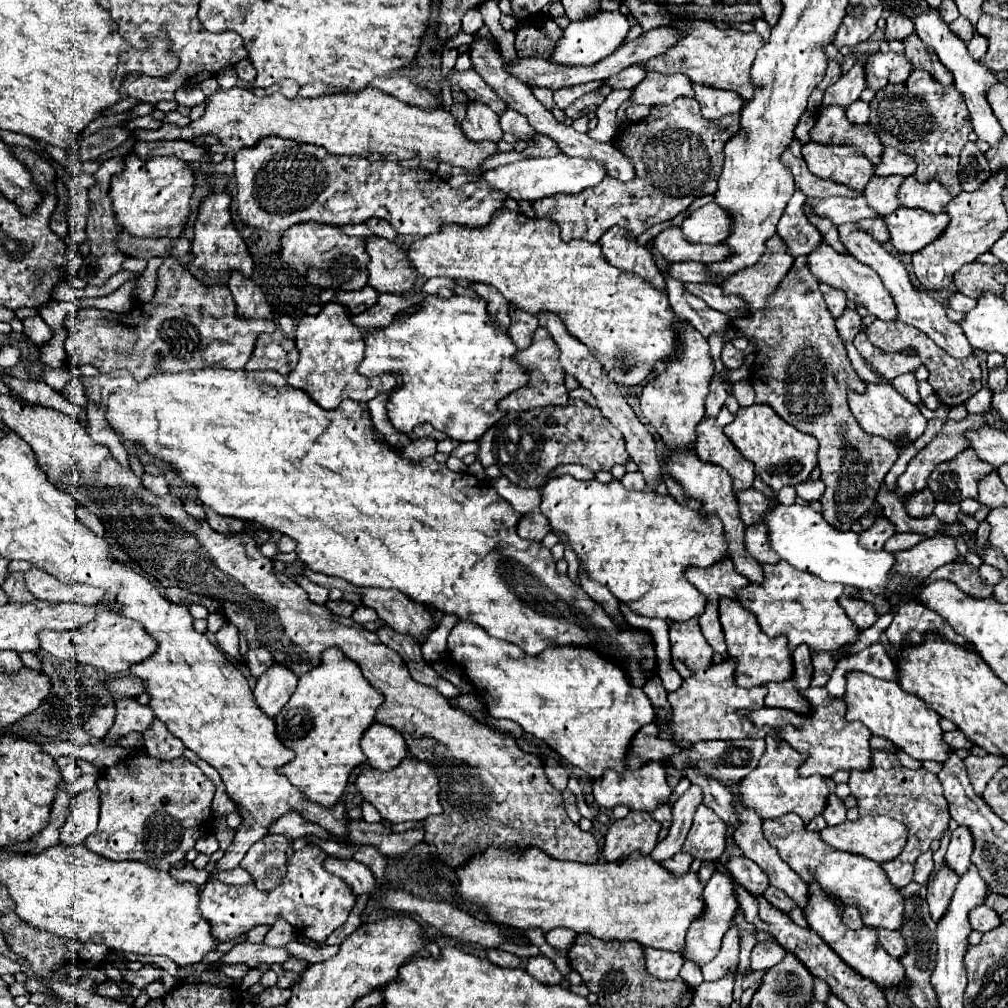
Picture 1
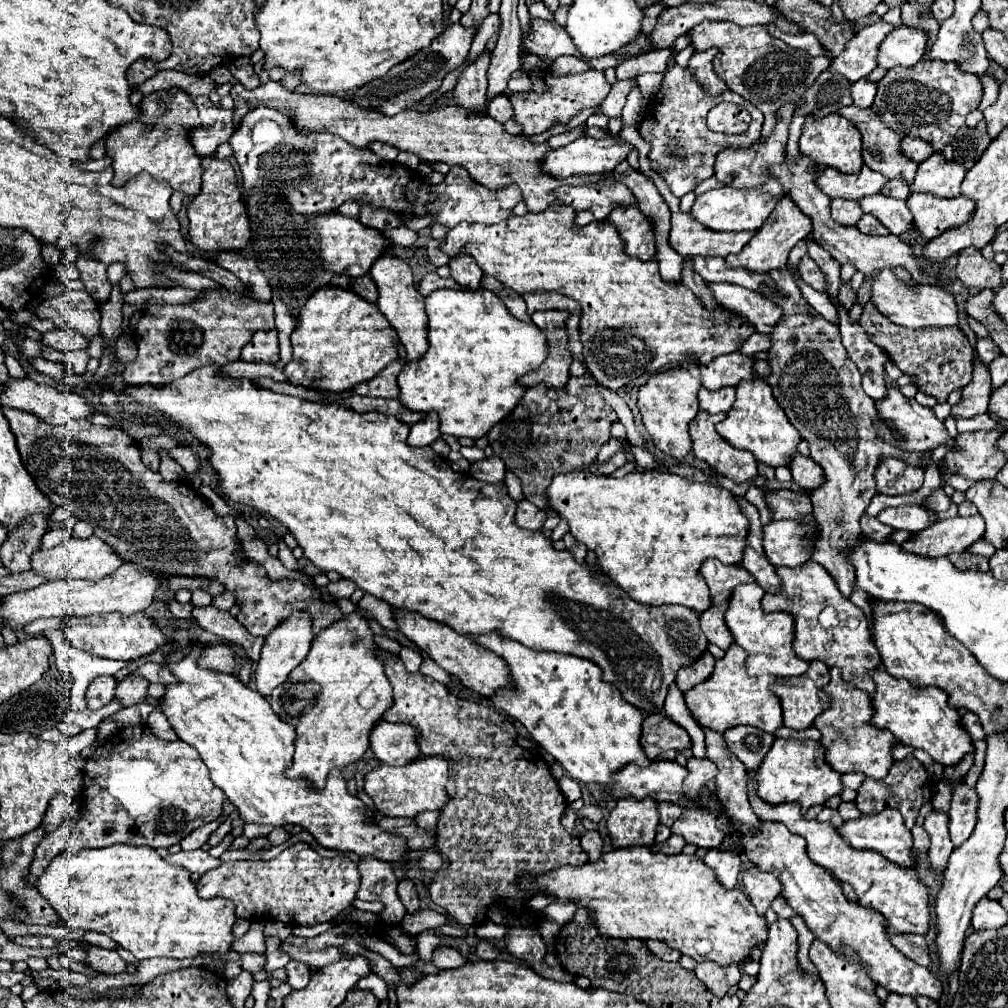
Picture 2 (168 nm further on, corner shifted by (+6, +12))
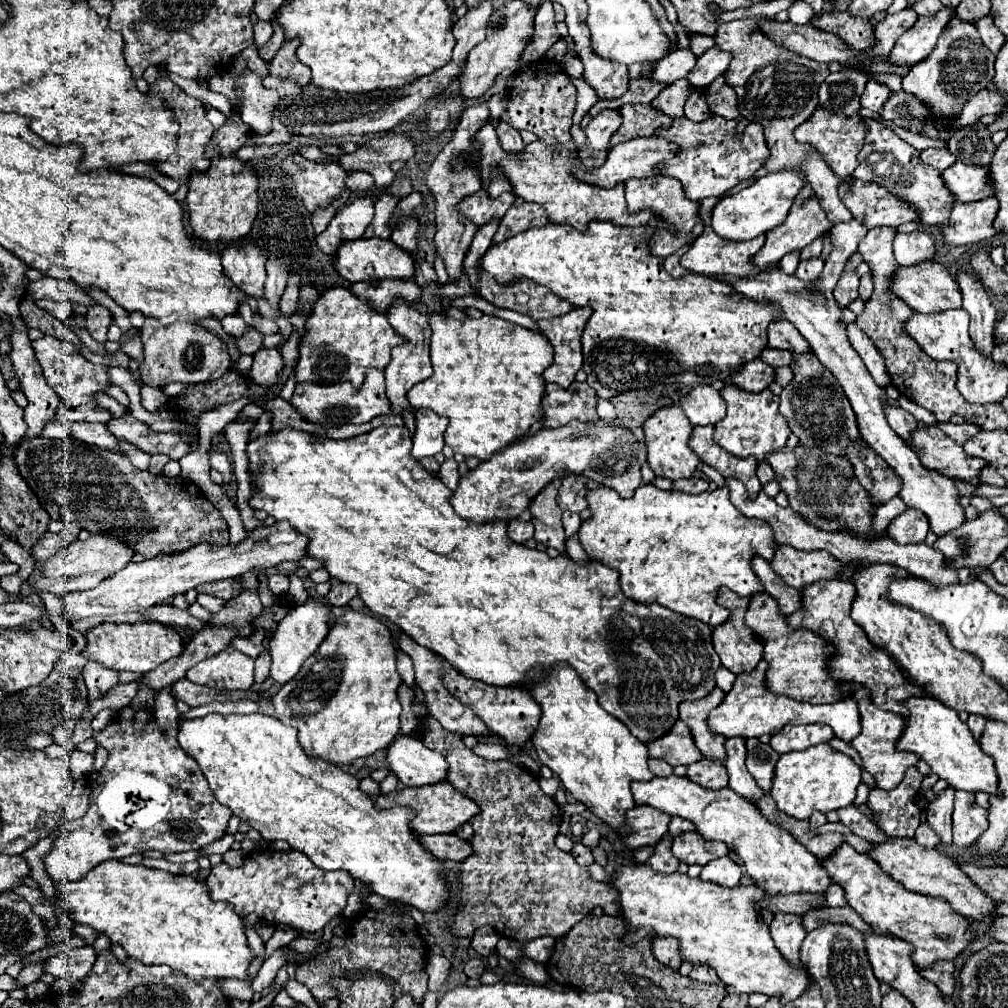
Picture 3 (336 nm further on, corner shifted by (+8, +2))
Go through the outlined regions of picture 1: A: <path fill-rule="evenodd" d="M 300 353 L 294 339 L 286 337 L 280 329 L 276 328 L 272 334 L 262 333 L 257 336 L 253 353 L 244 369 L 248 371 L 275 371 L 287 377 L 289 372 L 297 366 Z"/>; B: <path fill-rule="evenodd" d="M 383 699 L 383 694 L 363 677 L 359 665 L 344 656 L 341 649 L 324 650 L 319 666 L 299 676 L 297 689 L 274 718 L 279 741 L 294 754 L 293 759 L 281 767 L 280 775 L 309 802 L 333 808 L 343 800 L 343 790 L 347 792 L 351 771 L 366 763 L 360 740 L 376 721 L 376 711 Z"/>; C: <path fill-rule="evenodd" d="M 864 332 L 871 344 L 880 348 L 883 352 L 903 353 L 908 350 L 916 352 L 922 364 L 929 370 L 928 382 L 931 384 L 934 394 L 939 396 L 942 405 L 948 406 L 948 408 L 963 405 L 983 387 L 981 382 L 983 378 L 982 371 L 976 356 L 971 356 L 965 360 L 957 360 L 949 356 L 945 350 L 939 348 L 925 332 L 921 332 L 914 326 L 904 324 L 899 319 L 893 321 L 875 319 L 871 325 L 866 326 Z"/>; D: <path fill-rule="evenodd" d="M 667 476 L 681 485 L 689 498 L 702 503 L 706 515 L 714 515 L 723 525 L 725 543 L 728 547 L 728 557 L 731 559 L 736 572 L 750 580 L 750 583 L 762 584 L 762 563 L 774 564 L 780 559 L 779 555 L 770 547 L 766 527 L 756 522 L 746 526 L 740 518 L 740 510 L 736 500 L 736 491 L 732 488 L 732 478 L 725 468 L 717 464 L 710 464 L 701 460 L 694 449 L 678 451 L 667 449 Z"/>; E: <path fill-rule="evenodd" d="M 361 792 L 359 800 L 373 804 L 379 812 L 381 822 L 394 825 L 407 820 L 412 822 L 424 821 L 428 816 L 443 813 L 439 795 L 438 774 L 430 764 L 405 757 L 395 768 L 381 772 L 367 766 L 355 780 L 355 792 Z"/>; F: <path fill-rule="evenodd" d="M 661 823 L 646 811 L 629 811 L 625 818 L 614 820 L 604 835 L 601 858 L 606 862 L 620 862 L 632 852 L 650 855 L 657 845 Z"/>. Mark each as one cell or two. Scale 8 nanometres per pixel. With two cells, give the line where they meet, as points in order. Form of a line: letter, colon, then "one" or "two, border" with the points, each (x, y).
A: one
B: one
C: one
D: two, border (746, 526), (743, 530), (744, 548), (761, 563)
E: one
F: one

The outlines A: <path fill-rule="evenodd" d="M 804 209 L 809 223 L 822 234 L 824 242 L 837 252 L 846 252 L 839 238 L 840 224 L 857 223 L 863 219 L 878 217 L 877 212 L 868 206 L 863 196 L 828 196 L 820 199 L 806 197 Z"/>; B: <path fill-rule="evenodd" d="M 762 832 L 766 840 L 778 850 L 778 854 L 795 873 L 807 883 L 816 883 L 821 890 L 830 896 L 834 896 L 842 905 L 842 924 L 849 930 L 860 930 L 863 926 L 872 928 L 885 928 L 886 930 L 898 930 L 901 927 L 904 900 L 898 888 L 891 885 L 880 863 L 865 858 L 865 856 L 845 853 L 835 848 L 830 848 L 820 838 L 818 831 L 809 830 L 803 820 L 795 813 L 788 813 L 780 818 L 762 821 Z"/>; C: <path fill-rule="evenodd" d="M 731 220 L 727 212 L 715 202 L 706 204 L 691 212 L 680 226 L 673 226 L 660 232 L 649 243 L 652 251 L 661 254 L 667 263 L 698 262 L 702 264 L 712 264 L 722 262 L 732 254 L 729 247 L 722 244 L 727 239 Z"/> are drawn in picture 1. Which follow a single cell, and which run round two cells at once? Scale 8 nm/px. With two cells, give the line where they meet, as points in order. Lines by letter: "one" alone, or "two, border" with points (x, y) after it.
A: two, border (804, 205), (813, 214), (823, 216), (837, 226)
B: two, border (842, 907), (849, 904), (854, 905), (858, 909), (863, 925)
C: two, border (680, 226), (682, 235), (691, 243), (721, 244)

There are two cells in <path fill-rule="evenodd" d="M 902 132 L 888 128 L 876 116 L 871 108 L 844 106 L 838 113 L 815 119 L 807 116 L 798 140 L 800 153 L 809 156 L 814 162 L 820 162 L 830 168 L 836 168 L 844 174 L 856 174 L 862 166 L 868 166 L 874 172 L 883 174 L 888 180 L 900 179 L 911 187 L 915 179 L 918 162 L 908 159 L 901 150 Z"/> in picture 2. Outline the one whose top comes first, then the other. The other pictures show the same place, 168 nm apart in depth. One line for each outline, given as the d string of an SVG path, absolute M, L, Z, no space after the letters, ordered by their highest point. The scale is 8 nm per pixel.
M855 105L844 106L840 108L838 114L847 118L856 129L859 129L862 137L863 165L868 166L874 172L883 174L888 180L900 179L911 187L912 181L915 179L916 169L918 169L918 162L903 155L900 147L901 141L904 140L902 132L888 128L887 124L884 124L871 108L859 108Z
M833 113L830 116L815 119L814 115L807 116L803 123L801 136L798 140L800 153L809 156L814 162L820 162L830 168L836 168L844 174L856 174L863 165L862 137L859 129L847 118Z

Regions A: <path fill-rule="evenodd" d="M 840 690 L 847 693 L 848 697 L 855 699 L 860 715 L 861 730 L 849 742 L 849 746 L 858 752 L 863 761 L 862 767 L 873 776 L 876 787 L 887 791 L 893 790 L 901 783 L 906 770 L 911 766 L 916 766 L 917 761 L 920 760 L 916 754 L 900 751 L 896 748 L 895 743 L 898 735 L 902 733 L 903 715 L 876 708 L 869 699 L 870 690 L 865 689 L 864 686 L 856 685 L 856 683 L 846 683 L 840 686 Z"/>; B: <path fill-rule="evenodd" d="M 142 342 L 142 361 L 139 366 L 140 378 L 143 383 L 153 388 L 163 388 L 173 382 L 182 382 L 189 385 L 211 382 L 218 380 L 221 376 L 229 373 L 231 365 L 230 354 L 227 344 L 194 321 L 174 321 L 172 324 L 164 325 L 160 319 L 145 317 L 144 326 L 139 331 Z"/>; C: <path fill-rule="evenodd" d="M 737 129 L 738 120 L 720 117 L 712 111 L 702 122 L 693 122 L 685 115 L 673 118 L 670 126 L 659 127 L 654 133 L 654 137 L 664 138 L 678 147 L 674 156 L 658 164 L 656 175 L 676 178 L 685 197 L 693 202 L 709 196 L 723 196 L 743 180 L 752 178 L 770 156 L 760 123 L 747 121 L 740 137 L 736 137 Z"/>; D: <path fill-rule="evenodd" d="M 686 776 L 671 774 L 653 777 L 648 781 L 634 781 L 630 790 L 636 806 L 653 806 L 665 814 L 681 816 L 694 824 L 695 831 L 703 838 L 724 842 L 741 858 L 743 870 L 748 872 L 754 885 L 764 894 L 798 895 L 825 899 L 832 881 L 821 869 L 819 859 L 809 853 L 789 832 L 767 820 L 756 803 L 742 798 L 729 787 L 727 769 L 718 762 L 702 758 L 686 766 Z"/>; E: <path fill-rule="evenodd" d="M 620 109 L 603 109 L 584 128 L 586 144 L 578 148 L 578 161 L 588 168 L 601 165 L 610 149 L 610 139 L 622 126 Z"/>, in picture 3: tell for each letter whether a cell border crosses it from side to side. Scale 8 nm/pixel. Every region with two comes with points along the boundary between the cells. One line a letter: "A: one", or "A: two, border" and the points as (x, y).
A: one
B: one
C: one
D: two, border (686, 774), (692, 781), (707, 789), (728, 786)
E: one

